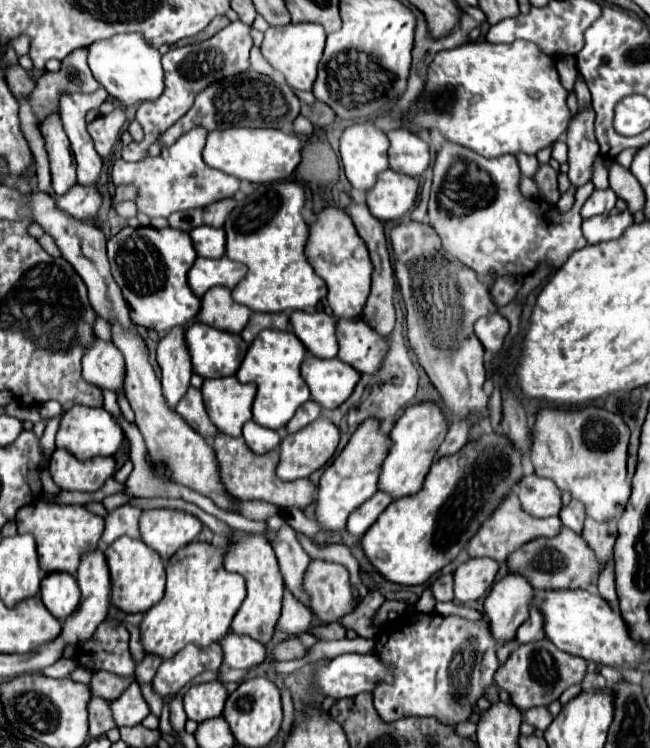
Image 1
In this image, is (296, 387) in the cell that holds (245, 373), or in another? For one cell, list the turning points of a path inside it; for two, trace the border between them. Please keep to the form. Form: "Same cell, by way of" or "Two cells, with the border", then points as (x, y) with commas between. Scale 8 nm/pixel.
Same cell, by way of (266, 373), (294, 379)

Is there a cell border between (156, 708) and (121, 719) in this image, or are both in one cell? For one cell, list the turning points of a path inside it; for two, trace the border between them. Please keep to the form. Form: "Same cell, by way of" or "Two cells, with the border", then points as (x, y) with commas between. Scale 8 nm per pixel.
Two cells, with the border (139, 683), (139, 687), (141, 688), (143, 698), (149, 705), (151, 714)

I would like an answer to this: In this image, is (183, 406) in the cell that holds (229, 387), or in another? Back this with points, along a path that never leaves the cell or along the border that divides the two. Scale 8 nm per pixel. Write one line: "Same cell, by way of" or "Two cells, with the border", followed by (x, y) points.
Two cells, with the border (200, 390), (202, 393), (202, 398), (205, 404), (206, 412), (208, 413), (210, 420), (214, 423), (214, 426), (218, 428), (219, 433)

